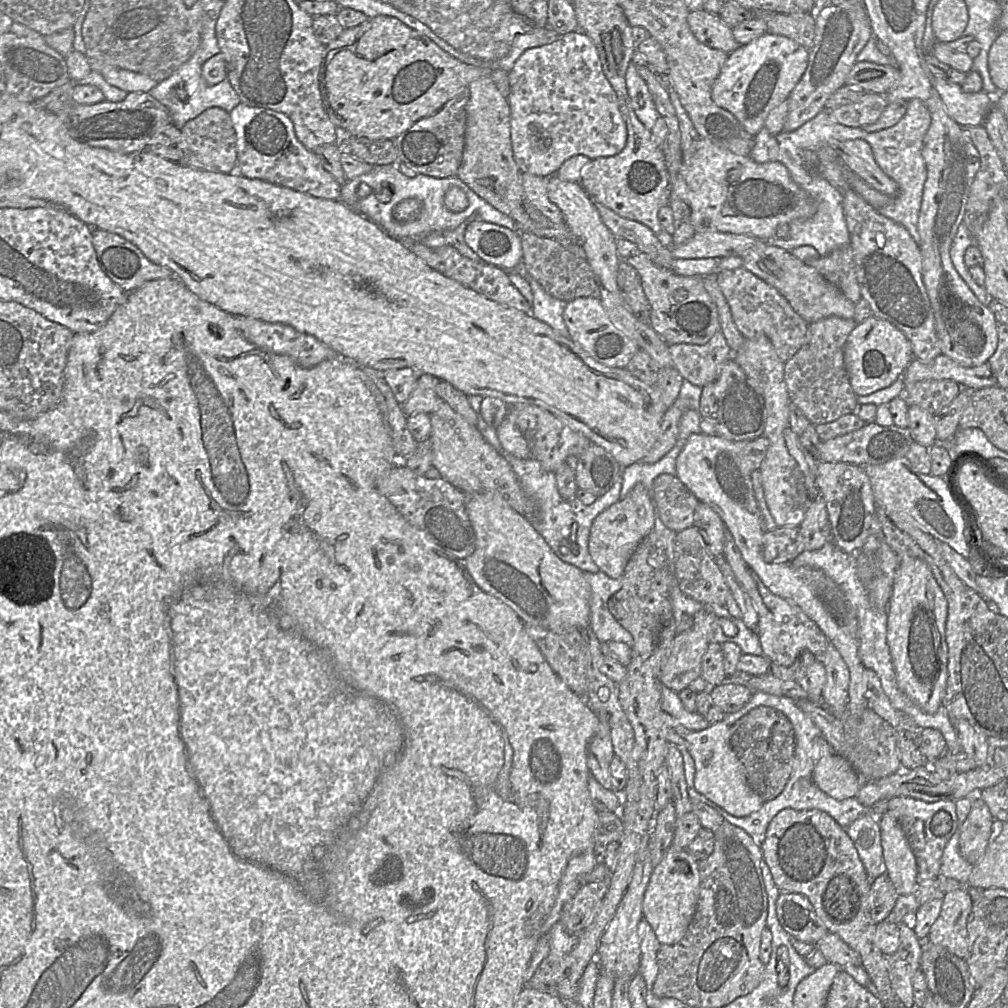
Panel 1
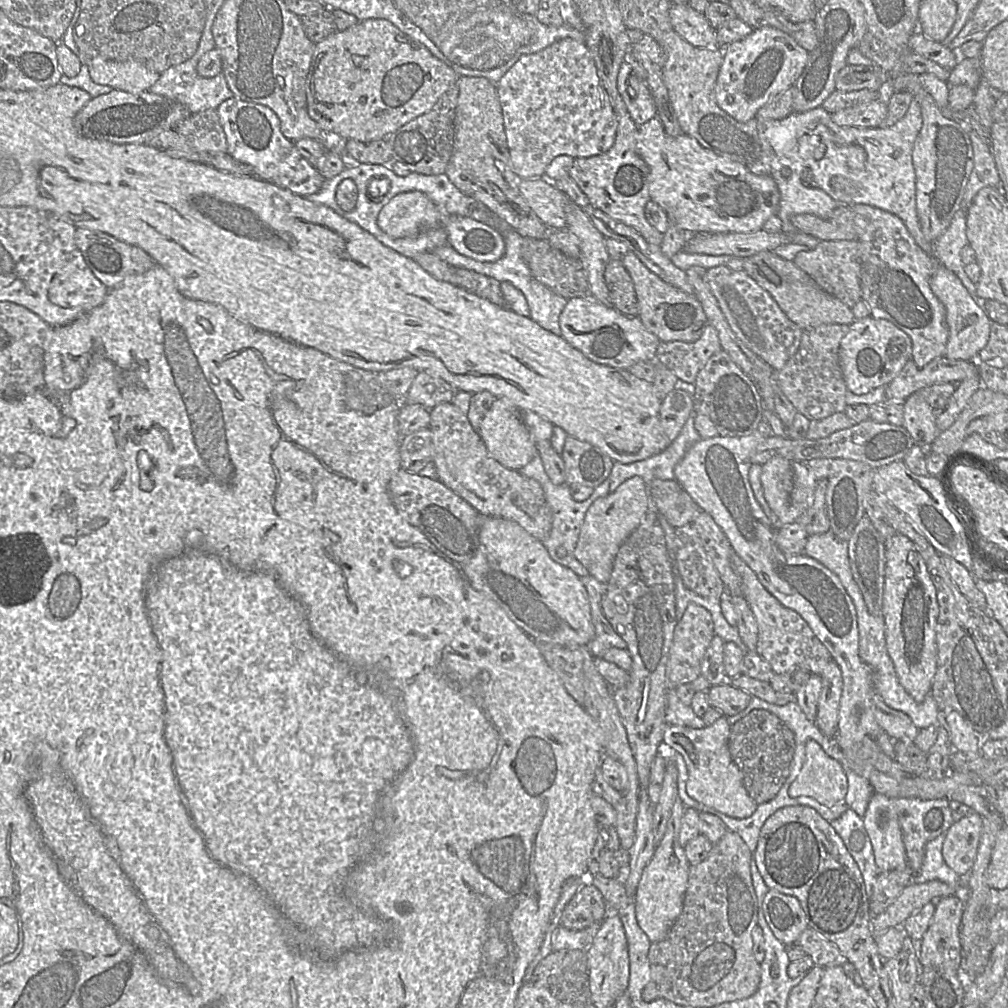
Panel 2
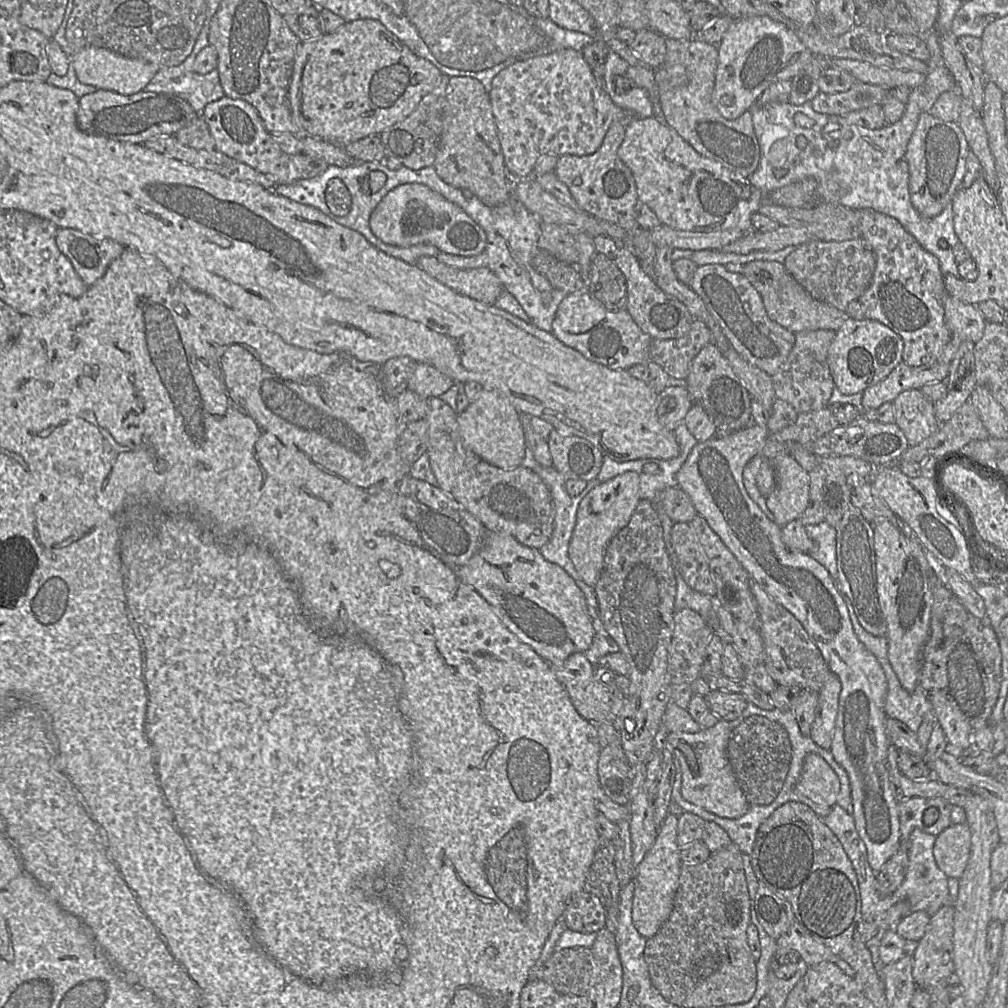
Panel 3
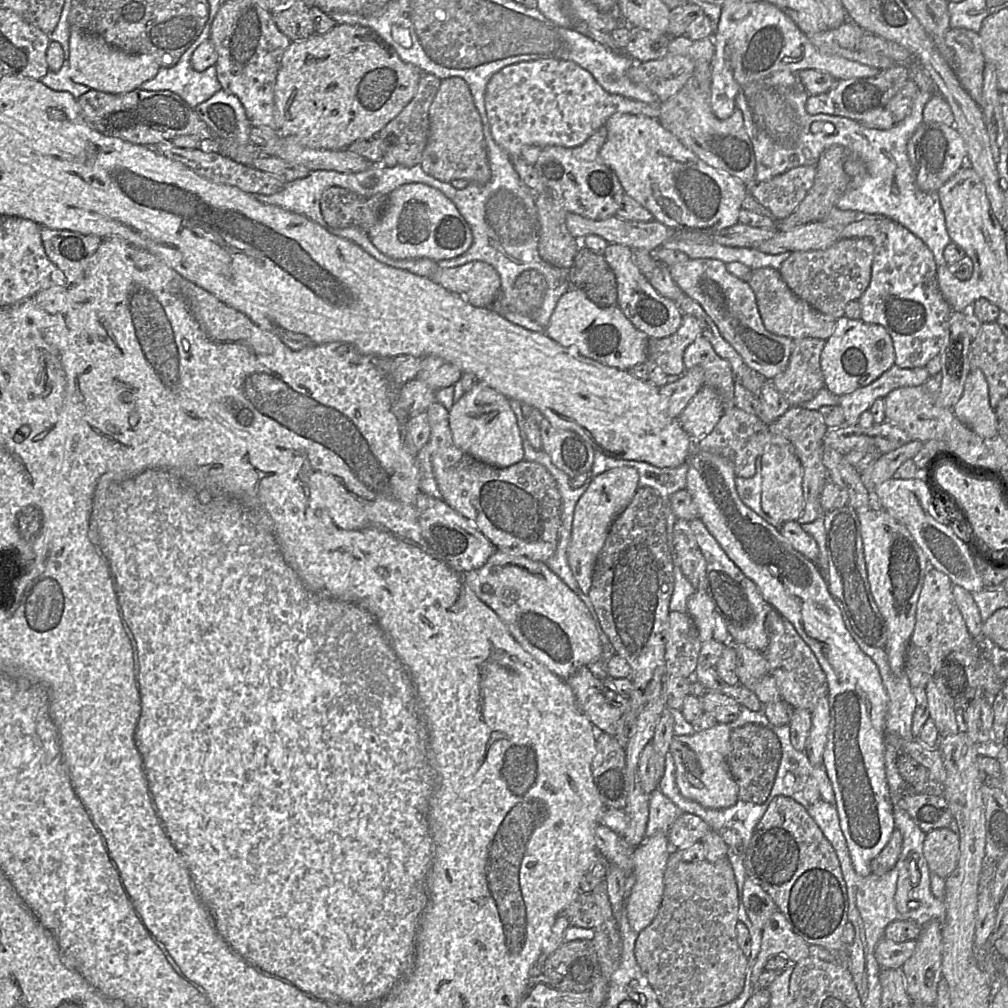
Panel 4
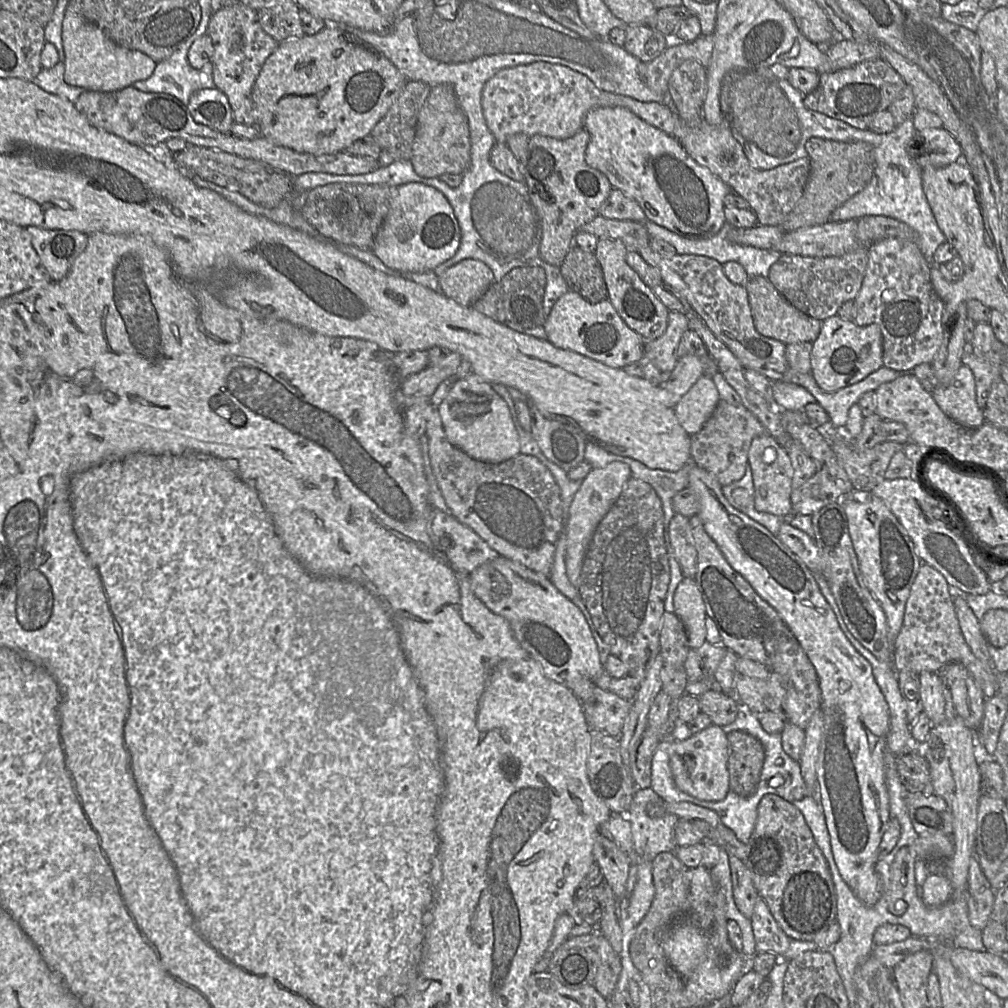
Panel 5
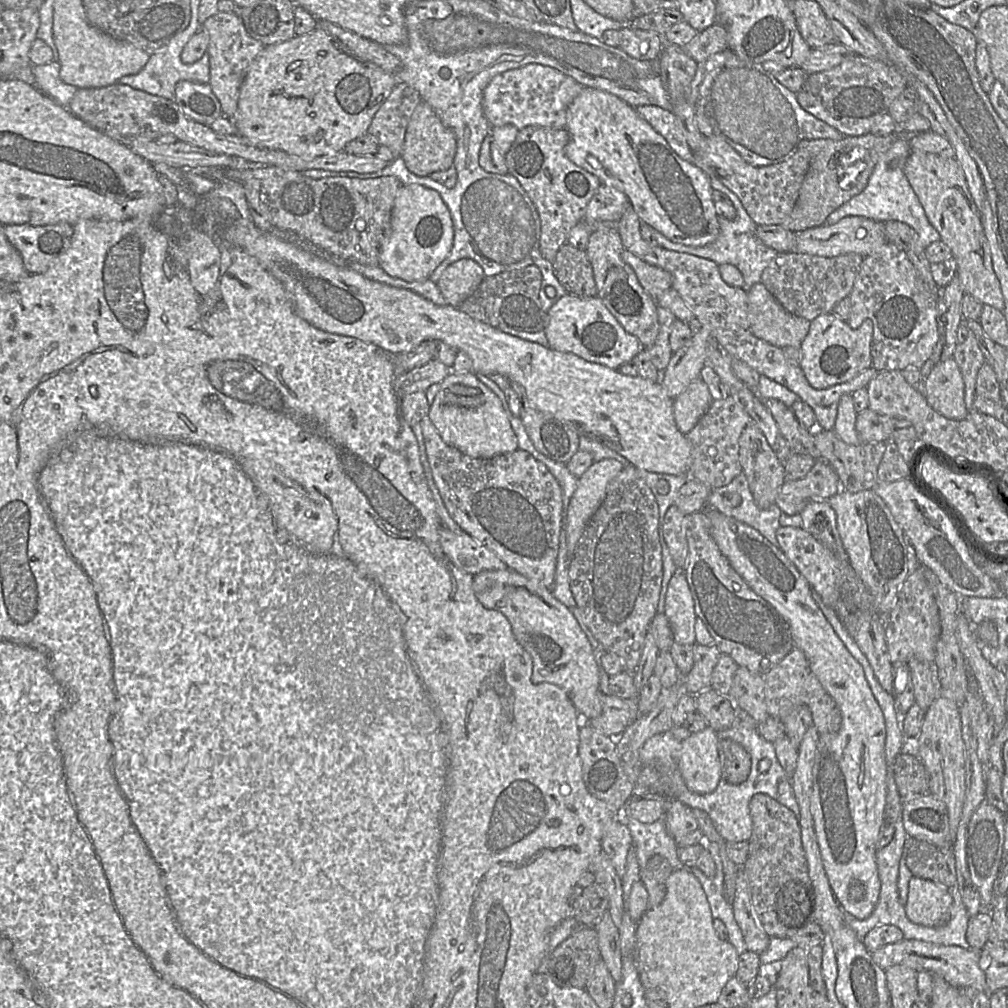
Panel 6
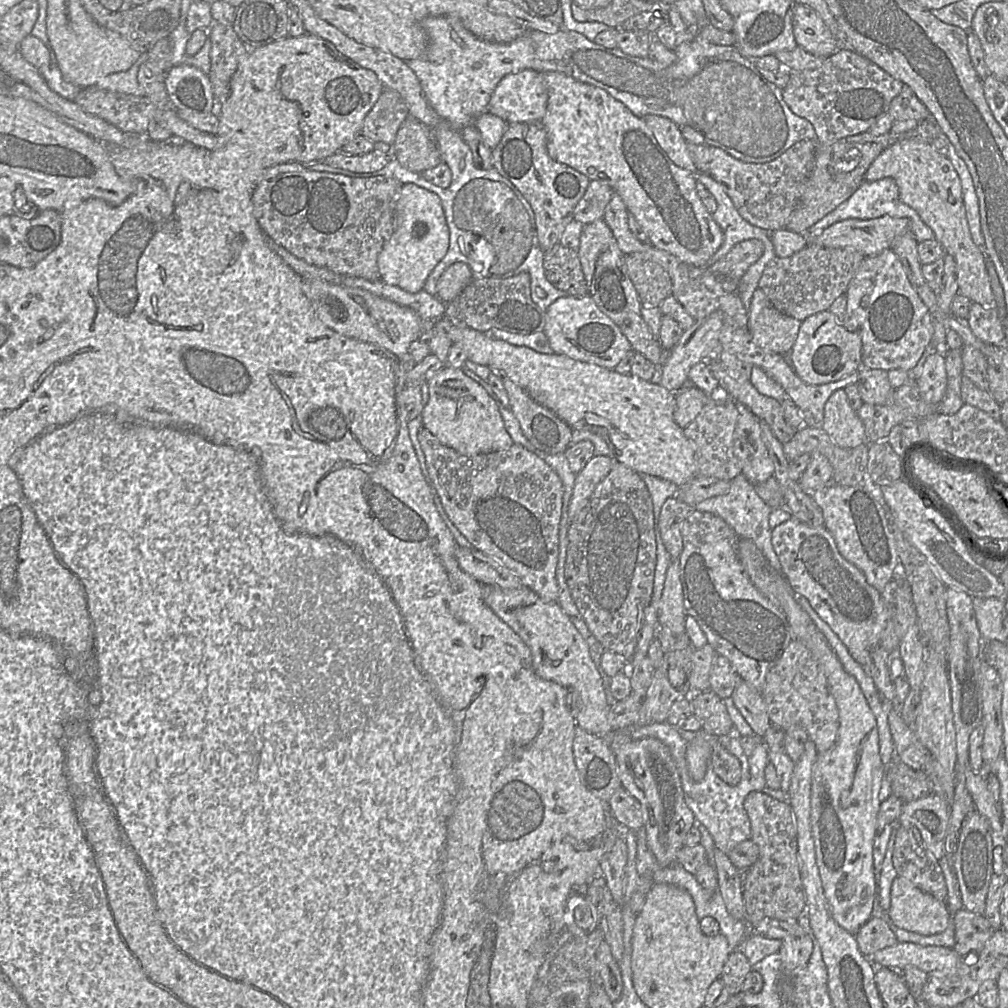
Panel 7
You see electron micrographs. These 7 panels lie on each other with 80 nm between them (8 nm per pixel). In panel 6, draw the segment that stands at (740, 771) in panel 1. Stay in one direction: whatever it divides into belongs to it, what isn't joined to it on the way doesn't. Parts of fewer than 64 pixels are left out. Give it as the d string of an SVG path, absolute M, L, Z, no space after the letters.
M710 727L681 741L677 767L686 787L698 794L712 793L722 779L718 733Z

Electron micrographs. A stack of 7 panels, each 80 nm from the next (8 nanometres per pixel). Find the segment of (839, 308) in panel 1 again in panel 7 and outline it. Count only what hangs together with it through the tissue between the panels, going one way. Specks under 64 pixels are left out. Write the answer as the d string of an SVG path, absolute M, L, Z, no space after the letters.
M755 289L748 309L748 329L756 346L766 352L787 355L800 325L800 320L776 310L763 290Z

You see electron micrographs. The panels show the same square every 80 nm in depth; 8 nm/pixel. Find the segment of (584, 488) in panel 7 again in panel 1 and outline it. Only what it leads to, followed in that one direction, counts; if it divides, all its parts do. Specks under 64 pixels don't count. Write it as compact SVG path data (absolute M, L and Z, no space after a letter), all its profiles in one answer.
M636 484L629 494L601 512L591 526L588 551L599 570L610 578L622 577L639 543L654 529L656 509L643 484Z

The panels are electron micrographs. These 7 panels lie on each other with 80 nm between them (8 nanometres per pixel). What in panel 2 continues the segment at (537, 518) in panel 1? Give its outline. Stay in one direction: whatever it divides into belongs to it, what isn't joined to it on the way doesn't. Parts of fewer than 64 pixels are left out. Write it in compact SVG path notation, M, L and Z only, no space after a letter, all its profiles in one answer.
M535 455L532 460L520 470L522 475L536 480L542 487L547 503L552 512L552 527L548 536L543 540L550 557L557 563L570 568L580 578L589 574L588 570L574 556L574 549L579 538L579 532L583 524L585 514L591 504L598 498L604 497L615 491L610 489L610 485L602 483L594 488L589 499L577 502L571 495L570 486L567 482L555 485L545 472L542 460L539 455Z

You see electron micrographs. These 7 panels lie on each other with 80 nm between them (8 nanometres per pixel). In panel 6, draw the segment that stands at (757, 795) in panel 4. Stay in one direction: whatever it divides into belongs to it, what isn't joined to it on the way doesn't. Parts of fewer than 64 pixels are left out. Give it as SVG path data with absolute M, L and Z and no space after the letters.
M722 739L718 744L722 778L732 785L745 782L751 771L751 756L739 743Z

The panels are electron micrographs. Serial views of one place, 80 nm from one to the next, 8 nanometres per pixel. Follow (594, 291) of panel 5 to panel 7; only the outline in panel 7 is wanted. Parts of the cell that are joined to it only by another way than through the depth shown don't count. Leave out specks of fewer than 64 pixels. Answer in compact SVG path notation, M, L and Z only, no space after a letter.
M560 244L544 252L543 267L546 279L567 296L585 297L588 287L576 250Z

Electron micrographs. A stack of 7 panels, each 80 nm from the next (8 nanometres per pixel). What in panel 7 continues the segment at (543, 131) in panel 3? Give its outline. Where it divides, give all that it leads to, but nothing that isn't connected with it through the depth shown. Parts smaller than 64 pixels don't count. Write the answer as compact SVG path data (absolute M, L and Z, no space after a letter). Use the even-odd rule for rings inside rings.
M524 69L498 83L488 103L488 112L508 124L540 123L547 104L548 90L542 73ZM646 115L642 119L670 160L678 167L696 173L681 127L662 116Z

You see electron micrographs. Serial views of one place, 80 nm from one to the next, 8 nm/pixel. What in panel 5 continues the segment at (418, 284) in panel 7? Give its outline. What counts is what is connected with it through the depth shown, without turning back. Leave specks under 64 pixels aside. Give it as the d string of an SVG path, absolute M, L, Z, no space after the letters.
M408 183L393 190L388 213L375 237L373 252L389 268L421 273L452 258L461 241L461 229L446 197L433 187Z

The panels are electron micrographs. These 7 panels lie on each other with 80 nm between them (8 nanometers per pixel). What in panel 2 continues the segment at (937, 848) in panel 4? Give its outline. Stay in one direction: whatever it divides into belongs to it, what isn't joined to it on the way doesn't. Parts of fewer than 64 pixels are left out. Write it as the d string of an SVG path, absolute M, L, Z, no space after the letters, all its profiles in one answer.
M971 810L964 818L954 822L943 840L942 856L957 874L968 874L976 859L983 816Z

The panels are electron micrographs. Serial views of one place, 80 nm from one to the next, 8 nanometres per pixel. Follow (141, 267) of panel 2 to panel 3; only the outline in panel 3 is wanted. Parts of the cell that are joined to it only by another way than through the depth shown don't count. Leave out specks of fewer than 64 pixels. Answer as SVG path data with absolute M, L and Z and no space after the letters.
M60 228L56 233L56 244L59 250L71 262L74 270L89 287L99 280L108 266L118 258L126 248L122 244L108 238L96 238L72 228Z

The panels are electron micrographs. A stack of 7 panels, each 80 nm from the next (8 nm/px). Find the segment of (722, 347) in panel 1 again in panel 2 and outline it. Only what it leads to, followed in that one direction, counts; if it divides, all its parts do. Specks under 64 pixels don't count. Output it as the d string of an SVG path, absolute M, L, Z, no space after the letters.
M707 325L695 342L661 341L655 360L665 365L681 381L694 384L699 371L720 350L722 347L716 329Z

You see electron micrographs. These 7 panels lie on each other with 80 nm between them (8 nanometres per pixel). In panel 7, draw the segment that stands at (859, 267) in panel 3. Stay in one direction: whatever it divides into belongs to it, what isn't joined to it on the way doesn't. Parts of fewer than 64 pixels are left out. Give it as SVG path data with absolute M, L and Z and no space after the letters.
M810 243L789 257L775 257L768 262L758 288L763 290L776 310L803 321L811 315L828 311L836 298L845 295L863 258L864 256L855 250L829 248Z

